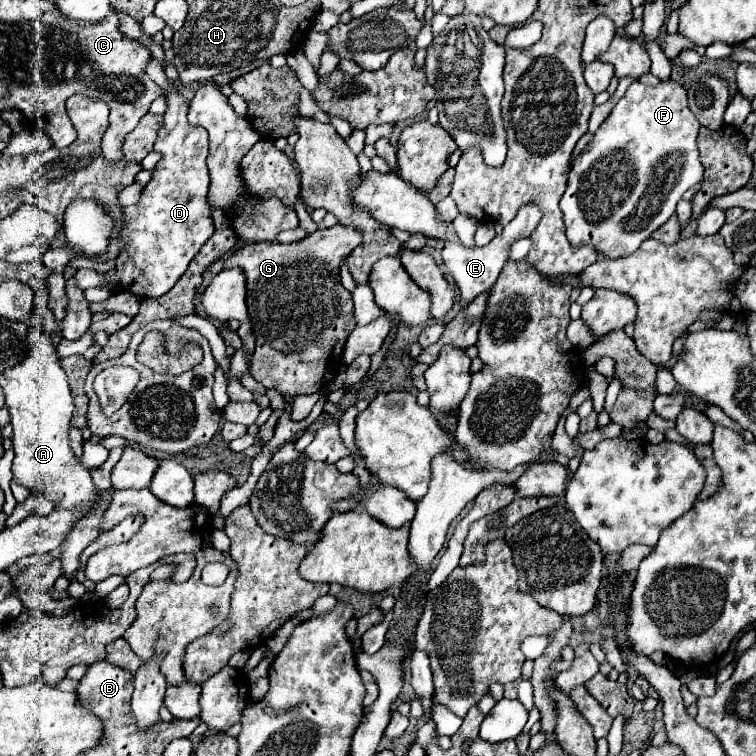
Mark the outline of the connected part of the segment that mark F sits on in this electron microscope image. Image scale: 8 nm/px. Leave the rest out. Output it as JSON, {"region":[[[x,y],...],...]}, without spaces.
{"region":[[[633,82],[627,94],[615,104],[611,116],[595,132],[593,140],[573,160],[569,170],[567,190],[561,198],[561,210],[565,214],[567,238],[571,244],[589,242],[599,254],[607,258],[621,258],[635,252],[653,230],[665,224],[675,212],[681,196],[701,182],[703,166],[697,152],[697,132],[701,124],[687,106],[687,90],[675,82],[661,82],[657,86],[645,86]]]}

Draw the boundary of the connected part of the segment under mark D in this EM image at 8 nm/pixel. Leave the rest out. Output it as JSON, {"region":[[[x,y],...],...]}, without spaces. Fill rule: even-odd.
{"region":[[[155,58],[151,60],[147,72],[167,92],[165,96],[167,96],[169,110],[163,116],[165,124],[159,130],[159,138],[155,142],[155,152],[161,152],[163,158],[155,166],[153,178],[145,186],[145,190],[141,194],[141,200],[135,206],[129,206],[129,208],[123,210],[125,212],[123,218],[127,222],[127,226],[123,230],[123,240],[127,242],[127,246],[117,256],[115,270],[107,272],[105,276],[117,280],[115,290],[127,290],[127,292],[137,294],[141,298],[155,298],[155,296],[167,294],[175,286],[175,282],[187,270],[187,266],[193,260],[193,256],[211,238],[211,234],[213,234],[213,220],[211,220],[211,208],[209,208],[209,202],[207,202],[207,192],[209,192],[209,174],[207,174],[207,164],[205,164],[205,158],[207,158],[207,132],[201,126],[191,126],[187,122],[187,106],[189,106],[189,102],[167,80],[161,64]]]}

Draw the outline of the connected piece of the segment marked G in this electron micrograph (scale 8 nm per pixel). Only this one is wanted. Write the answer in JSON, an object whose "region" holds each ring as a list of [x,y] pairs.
{"region":[[[337,224],[327,230],[317,230],[293,244],[245,244],[225,260],[225,268],[241,266],[247,276],[249,318],[257,340],[255,352],[251,356],[251,374],[265,388],[277,388],[281,394],[285,394],[285,400],[325,390],[325,386],[329,386],[339,374],[345,340],[355,328],[353,300],[351,294],[341,286],[339,266],[349,256],[349,252],[357,248],[357,244],[361,244],[361,238],[363,234],[357,228]]]}

